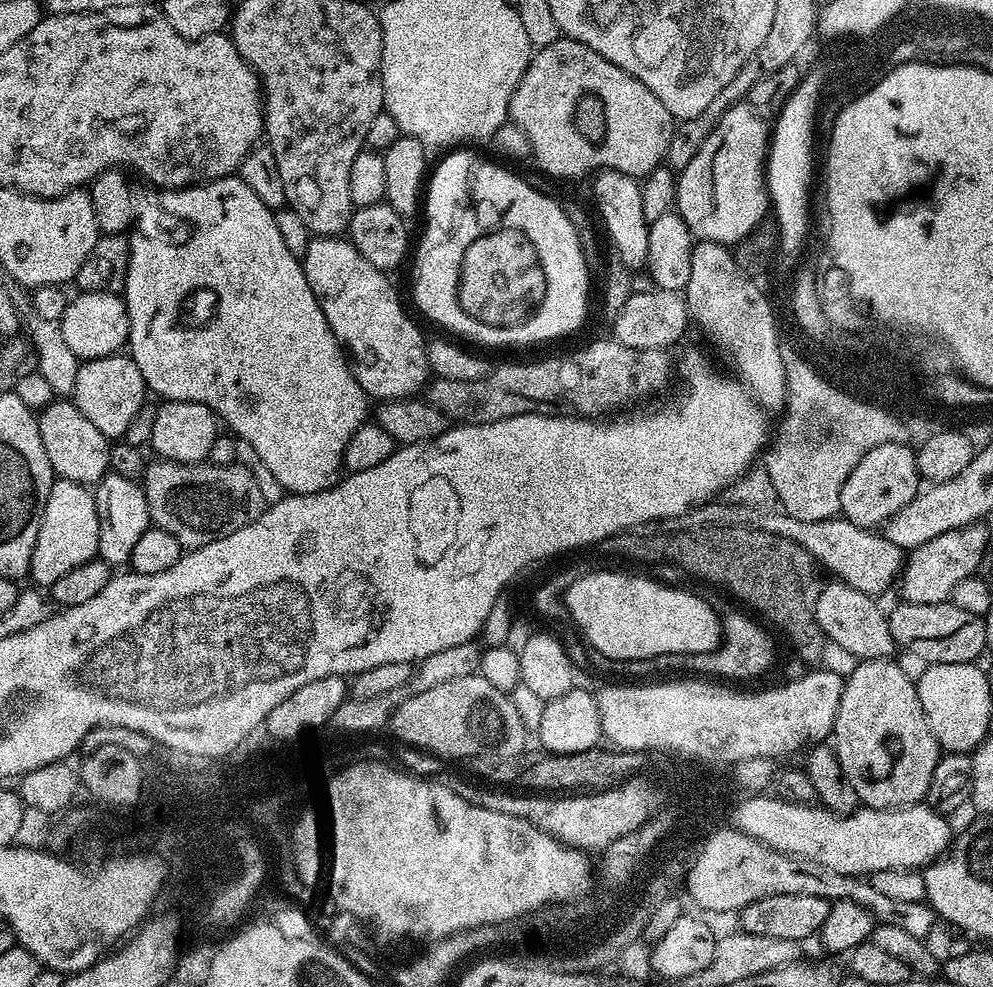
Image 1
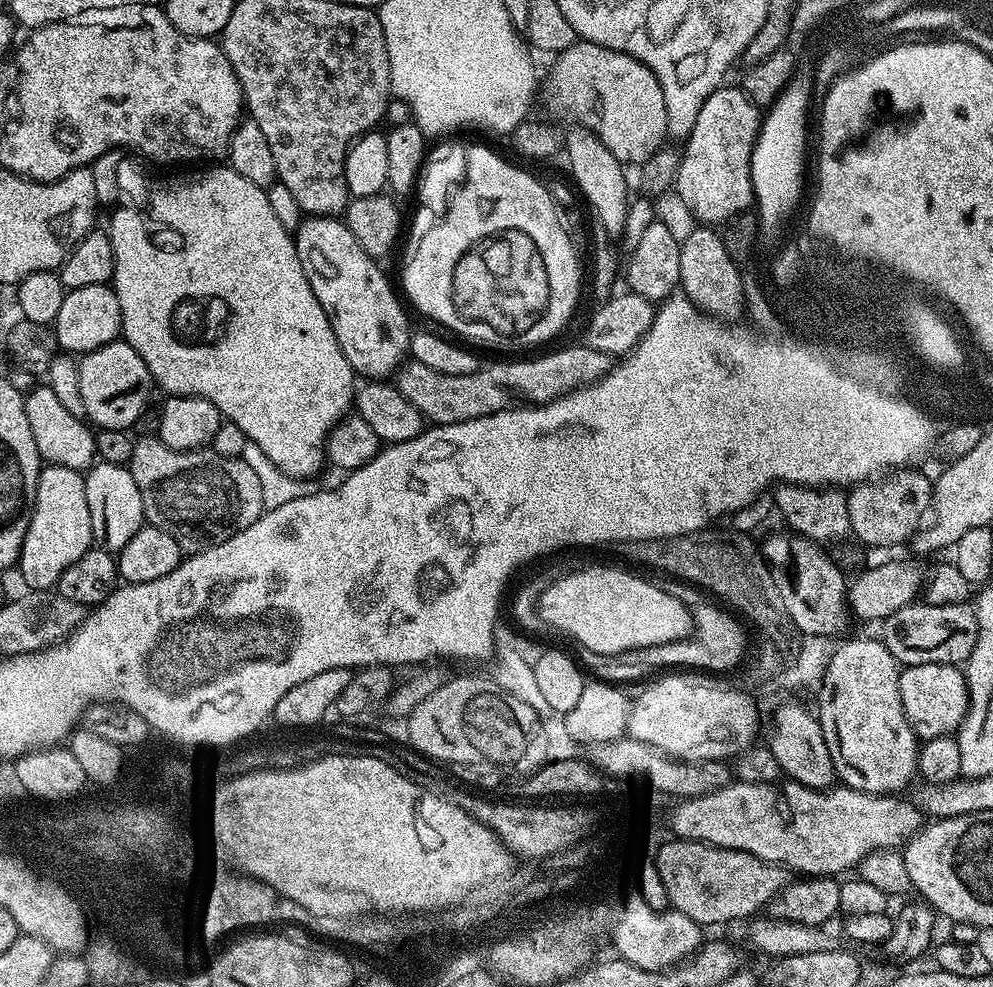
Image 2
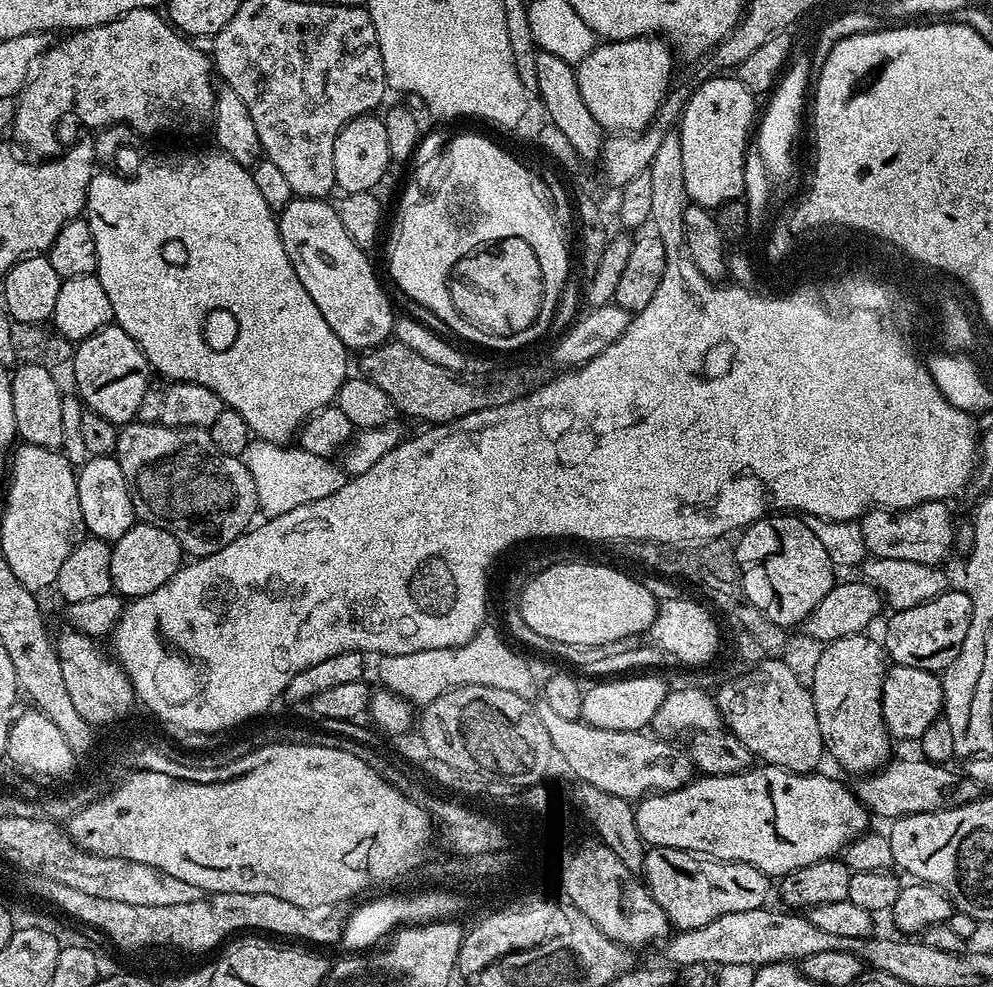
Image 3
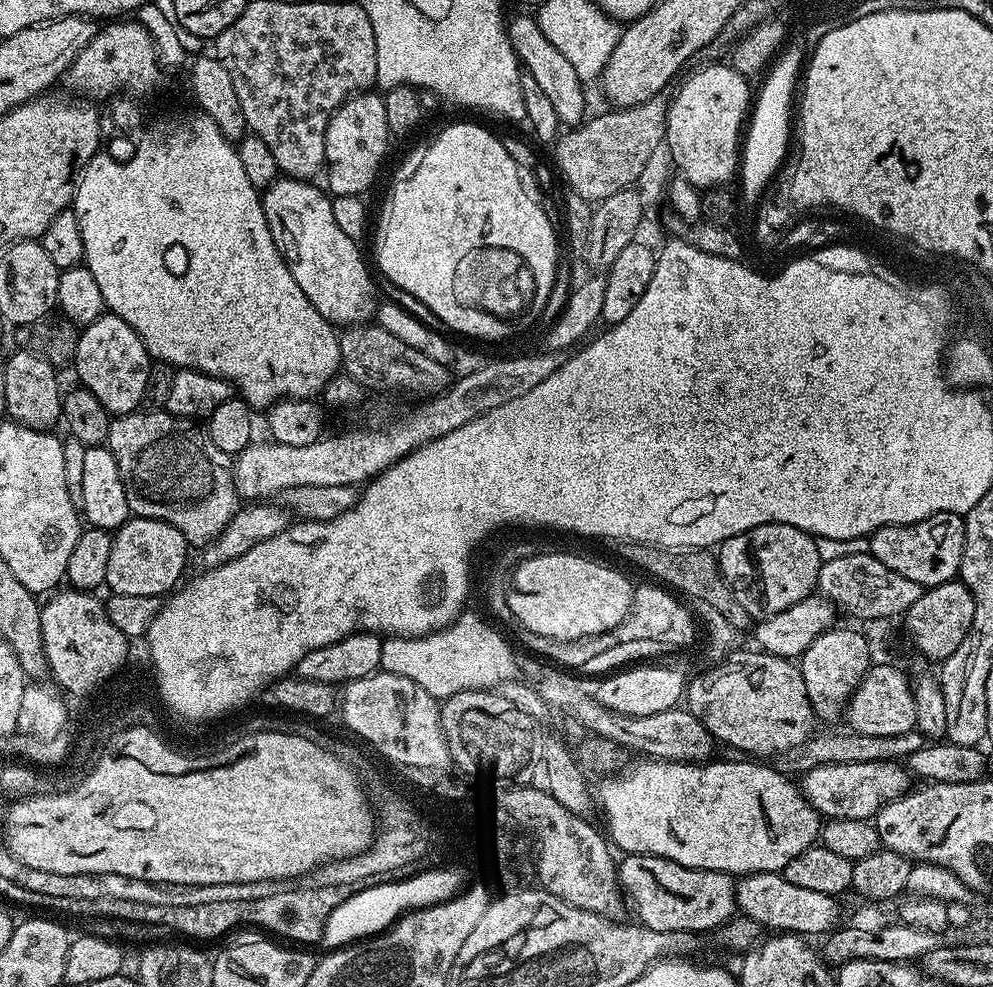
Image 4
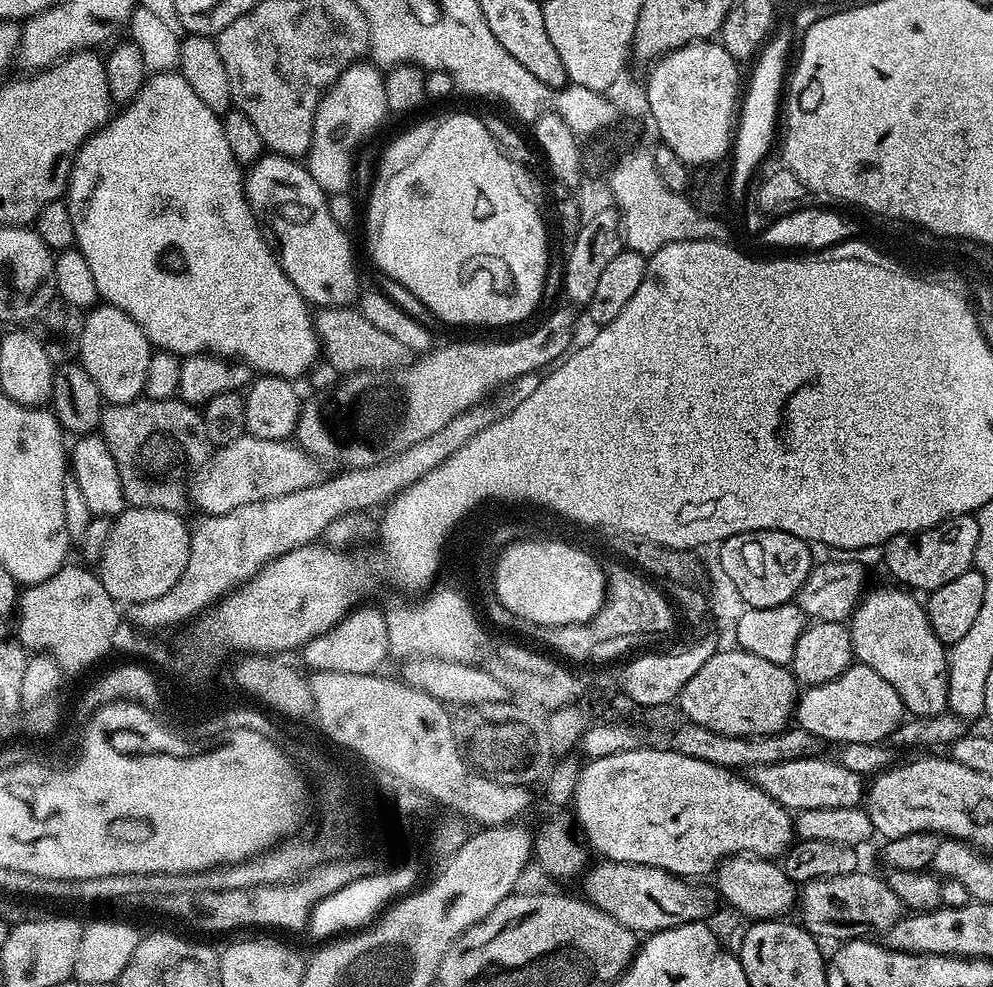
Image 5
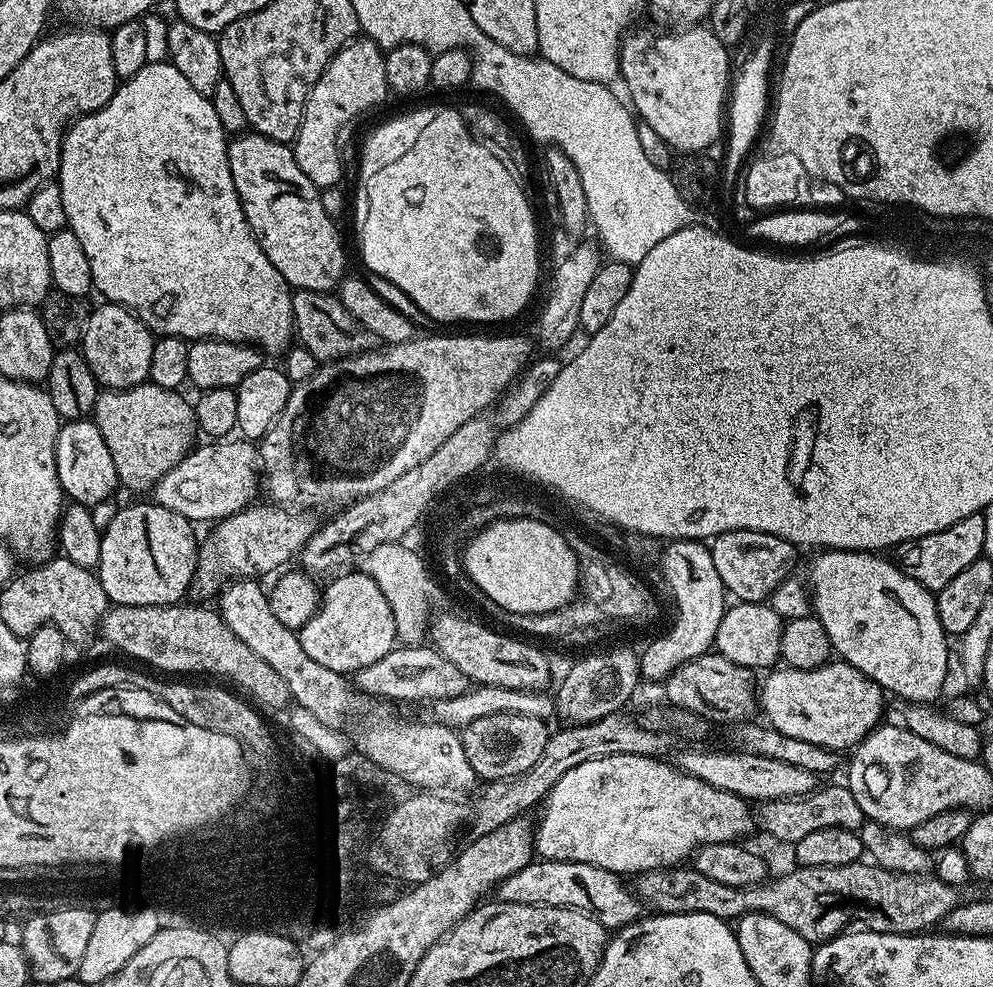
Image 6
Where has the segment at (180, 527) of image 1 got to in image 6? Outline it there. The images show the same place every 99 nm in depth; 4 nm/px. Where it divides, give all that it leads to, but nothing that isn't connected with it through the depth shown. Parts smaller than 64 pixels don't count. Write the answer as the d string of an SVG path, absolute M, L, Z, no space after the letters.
M145 382L133 388L104 390L96 397L91 419L102 430L110 458L114 458L117 481L130 491L147 493L197 443L196 409L180 395L175 388Z

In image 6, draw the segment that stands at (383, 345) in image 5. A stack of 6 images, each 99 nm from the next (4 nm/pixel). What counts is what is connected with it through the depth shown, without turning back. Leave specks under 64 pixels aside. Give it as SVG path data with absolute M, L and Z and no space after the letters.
M296 290L292 293L292 313L294 314L294 336L299 347L310 350L318 362L341 360L347 356L357 356L360 352L370 352L378 341L346 306L342 306L339 295L326 292Z

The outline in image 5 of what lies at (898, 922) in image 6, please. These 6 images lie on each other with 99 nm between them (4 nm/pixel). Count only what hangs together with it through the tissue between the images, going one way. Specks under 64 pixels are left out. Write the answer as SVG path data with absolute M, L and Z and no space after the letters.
M857 870L838 878L818 878L803 885L798 892L799 923L821 941L847 942L869 934L883 934L905 915L904 903L890 890L883 875Z

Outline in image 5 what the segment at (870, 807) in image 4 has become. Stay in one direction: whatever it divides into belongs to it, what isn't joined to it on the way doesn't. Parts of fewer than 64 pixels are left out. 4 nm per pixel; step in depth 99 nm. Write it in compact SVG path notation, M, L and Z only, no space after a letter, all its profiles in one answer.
M823 755L794 758L790 762L774 762L770 766L758 766L751 769L750 779L761 788L774 802L793 813L806 810L828 810L842 806L857 807L866 795L865 777L854 770L846 770L839 759L824 760Z

